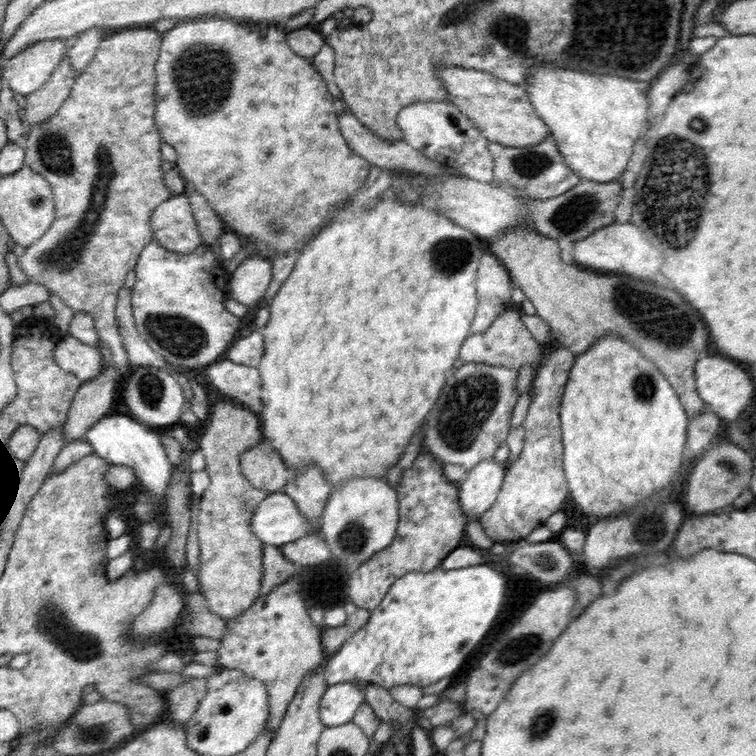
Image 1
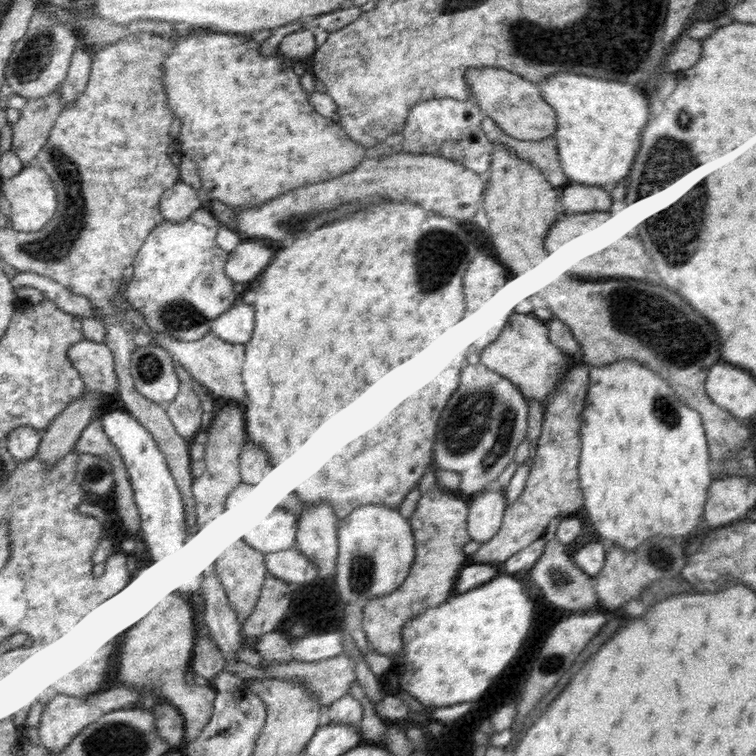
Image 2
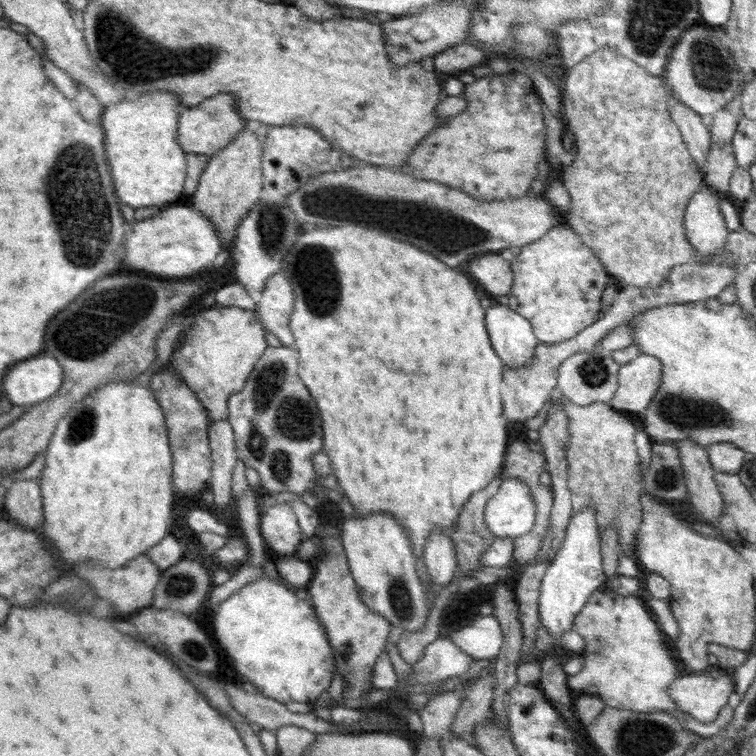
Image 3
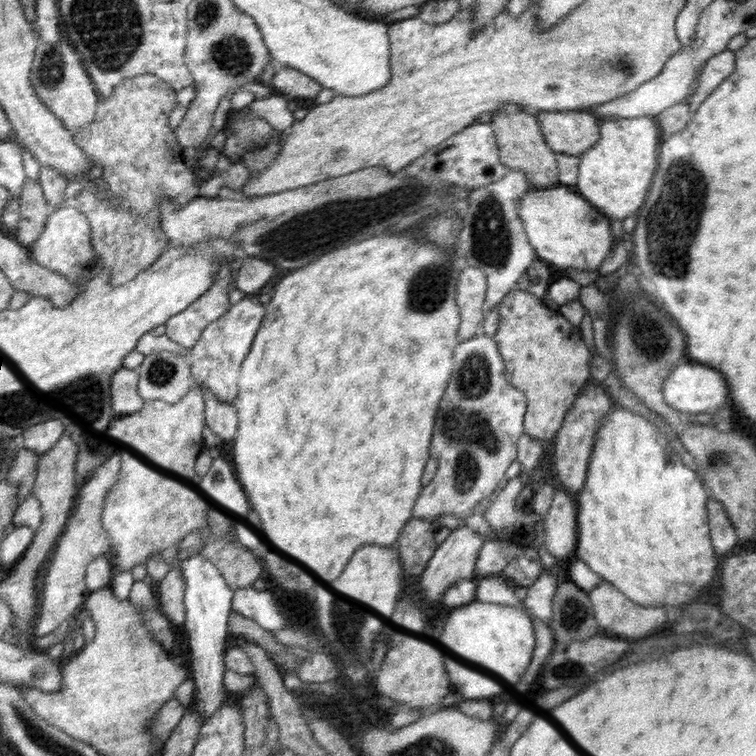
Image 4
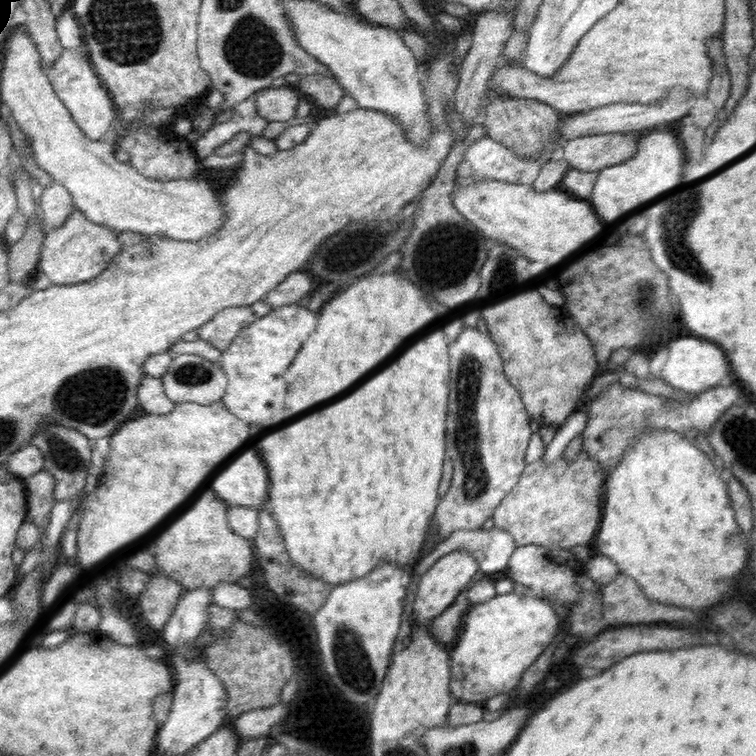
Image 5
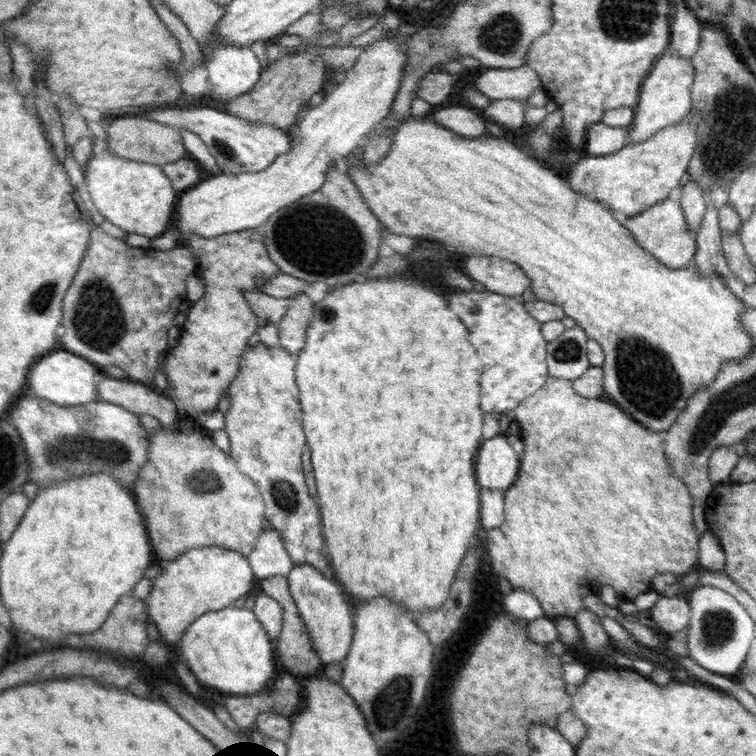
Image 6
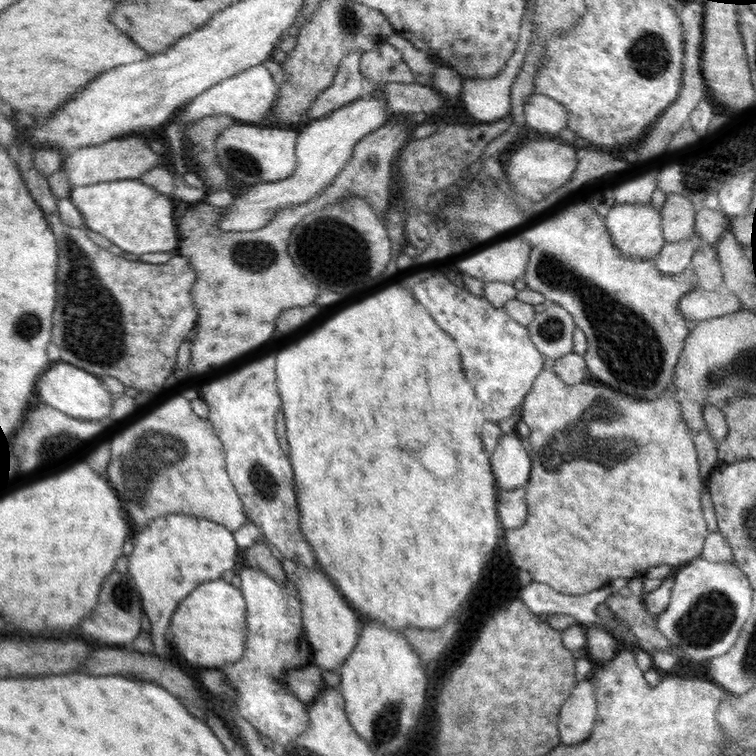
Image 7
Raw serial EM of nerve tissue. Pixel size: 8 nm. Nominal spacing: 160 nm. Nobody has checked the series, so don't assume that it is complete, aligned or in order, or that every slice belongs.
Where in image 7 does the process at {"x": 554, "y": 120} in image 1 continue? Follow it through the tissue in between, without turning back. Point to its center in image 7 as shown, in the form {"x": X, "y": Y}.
{"x": 139, "y": 220}

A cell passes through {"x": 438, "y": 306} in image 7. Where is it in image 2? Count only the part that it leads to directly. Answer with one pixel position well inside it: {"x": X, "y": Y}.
{"x": 236, "y": 326}

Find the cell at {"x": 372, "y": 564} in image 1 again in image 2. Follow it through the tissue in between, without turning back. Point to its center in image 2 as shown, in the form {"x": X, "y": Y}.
{"x": 439, "y": 527}

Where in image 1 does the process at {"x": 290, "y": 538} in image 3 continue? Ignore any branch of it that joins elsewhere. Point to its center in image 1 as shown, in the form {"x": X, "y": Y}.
{"x": 479, "y": 491}

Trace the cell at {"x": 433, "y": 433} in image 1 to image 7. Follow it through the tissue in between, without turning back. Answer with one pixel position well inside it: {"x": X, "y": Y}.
{"x": 242, "y": 398}

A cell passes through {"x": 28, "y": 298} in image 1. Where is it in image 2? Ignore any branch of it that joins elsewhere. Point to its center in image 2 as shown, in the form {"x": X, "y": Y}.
{"x": 79, "y": 306}

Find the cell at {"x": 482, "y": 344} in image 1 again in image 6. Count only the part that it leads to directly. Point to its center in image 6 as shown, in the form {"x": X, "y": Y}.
{"x": 206, "y": 359}

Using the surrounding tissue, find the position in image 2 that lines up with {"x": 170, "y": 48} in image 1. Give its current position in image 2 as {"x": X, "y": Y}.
{"x": 164, "y": 44}

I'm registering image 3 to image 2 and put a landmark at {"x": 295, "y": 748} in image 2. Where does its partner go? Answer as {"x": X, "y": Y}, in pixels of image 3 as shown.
{"x": 471, "y": 732}

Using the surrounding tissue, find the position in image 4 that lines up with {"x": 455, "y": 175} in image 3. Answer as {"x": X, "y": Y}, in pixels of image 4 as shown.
{"x": 290, "y": 182}

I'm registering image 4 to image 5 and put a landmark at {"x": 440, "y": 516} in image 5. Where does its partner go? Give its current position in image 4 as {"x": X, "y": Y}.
{"x": 428, "y": 520}

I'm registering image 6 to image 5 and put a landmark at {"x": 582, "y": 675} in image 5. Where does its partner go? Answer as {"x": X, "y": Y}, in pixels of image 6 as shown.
{"x": 167, "y": 691}

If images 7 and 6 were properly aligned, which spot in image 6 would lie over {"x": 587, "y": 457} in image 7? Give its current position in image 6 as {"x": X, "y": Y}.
{"x": 577, "y": 461}

